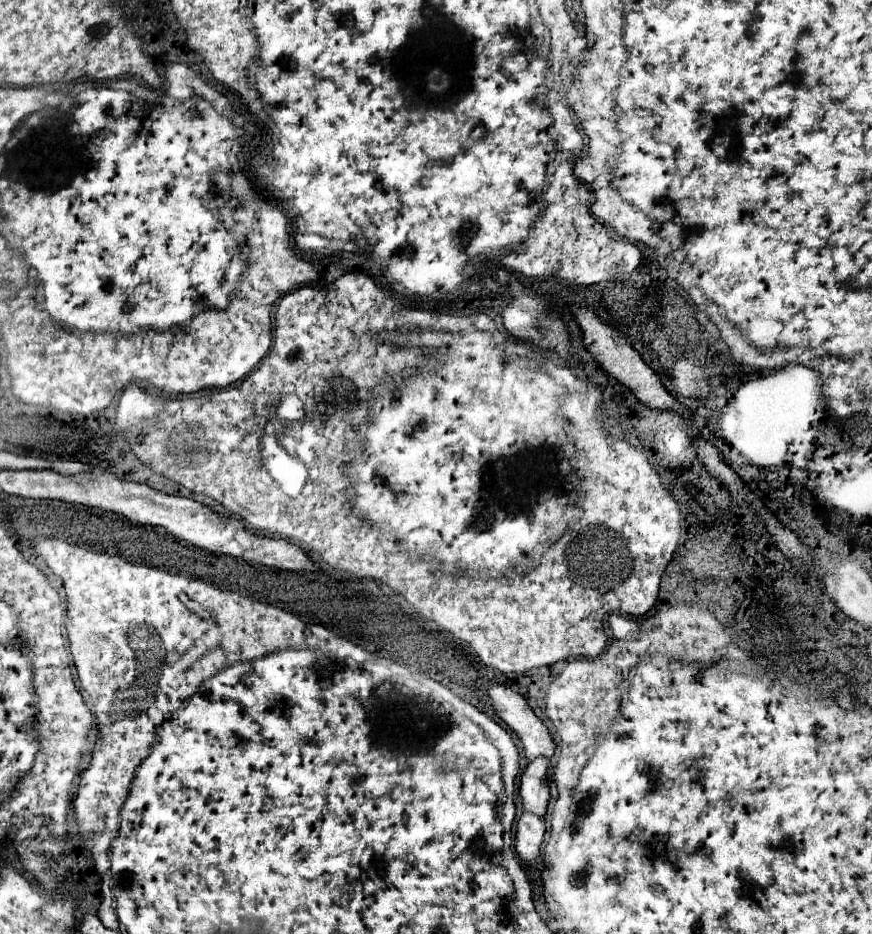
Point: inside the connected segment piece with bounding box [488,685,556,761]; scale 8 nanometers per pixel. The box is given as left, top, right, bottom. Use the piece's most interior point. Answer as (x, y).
(512, 708)

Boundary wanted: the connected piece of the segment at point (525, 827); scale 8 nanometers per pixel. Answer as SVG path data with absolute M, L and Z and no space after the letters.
M522 813L516 825L516 853L522 861L534 863L540 857L544 833L546 833L546 825L542 819L530 813Z

